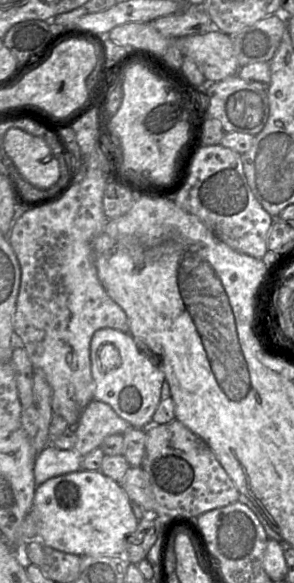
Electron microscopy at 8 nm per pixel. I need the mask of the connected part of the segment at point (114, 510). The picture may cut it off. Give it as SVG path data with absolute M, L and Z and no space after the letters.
M80 469L46 480L35 489L33 509L38 513L38 538L55 550L80 557L124 556L126 540L136 530L139 523L124 489L100 470Z

